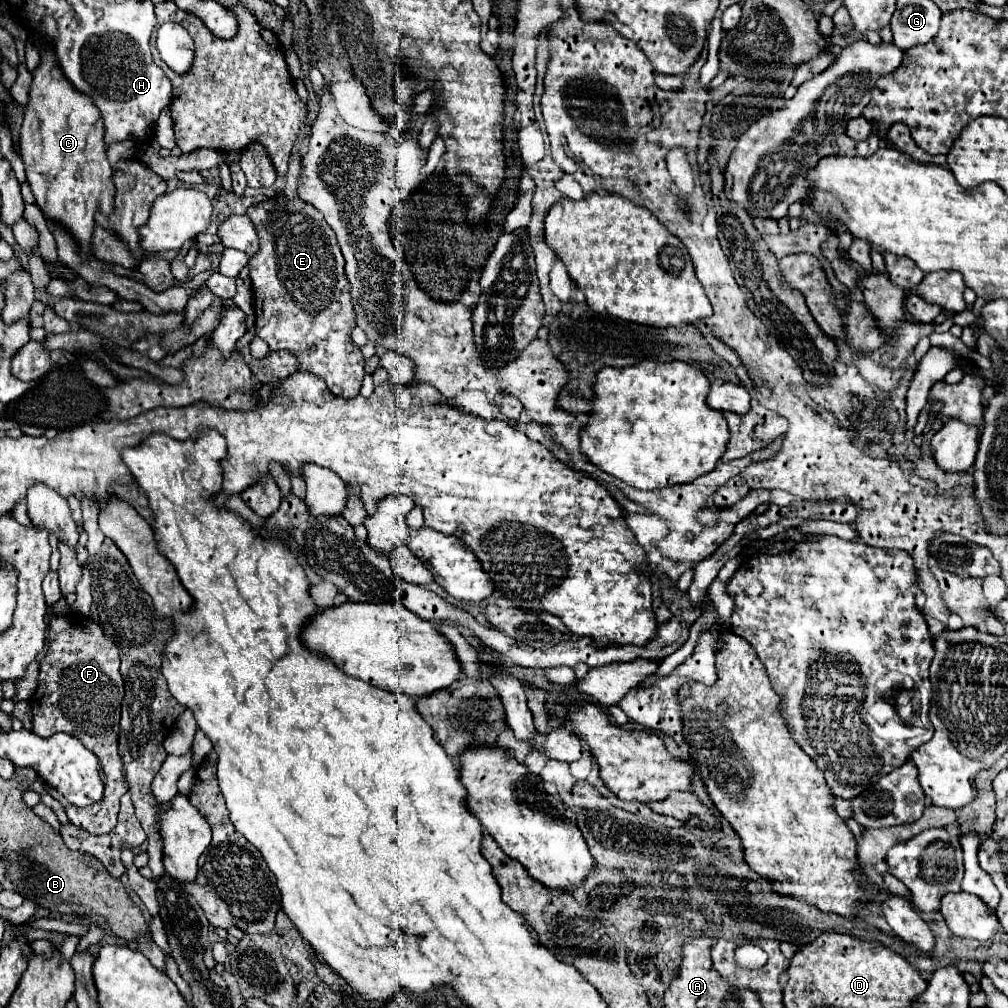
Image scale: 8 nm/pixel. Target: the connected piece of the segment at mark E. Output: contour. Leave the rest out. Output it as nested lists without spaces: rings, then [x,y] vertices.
[[[277,194],[265,202],[253,204],[245,212],[257,230],[259,252],[249,260],[251,288],[255,296],[255,330],[261,340],[269,344],[271,350],[287,350],[295,354],[299,362],[297,372],[309,372],[327,384],[331,394],[353,398],[359,394],[363,382],[363,354],[359,346],[351,340],[351,330],[355,328],[355,314],[349,296],[349,282],[343,272],[343,256],[335,240],[333,230],[325,222],[323,214],[301,198],[285,198]]]

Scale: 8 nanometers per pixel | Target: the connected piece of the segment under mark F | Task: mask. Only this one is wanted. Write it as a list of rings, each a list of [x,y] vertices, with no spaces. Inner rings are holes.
[[[75,612],[67,616],[49,616],[49,650],[39,668],[37,690],[29,700],[33,712],[33,732],[41,738],[49,738],[57,732],[81,738],[83,746],[93,750],[101,760],[105,772],[105,796],[87,808],[77,808],[69,804],[55,788],[45,786],[45,790],[63,804],[71,824],[97,836],[115,828],[119,798],[127,792],[127,778],[123,778],[123,762],[117,750],[123,700],[123,678],[119,664],[119,648],[103,634],[93,618]]]

